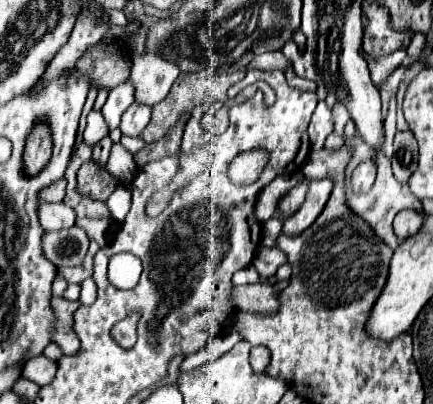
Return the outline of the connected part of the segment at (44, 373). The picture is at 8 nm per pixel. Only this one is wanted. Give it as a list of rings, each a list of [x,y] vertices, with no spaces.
[[[37,356],[37,358],[31,358],[29,366],[23,366],[21,376],[39,386],[45,386],[55,378],[55,370],[57,370],[57,362],[45,358],[45,356]]]

